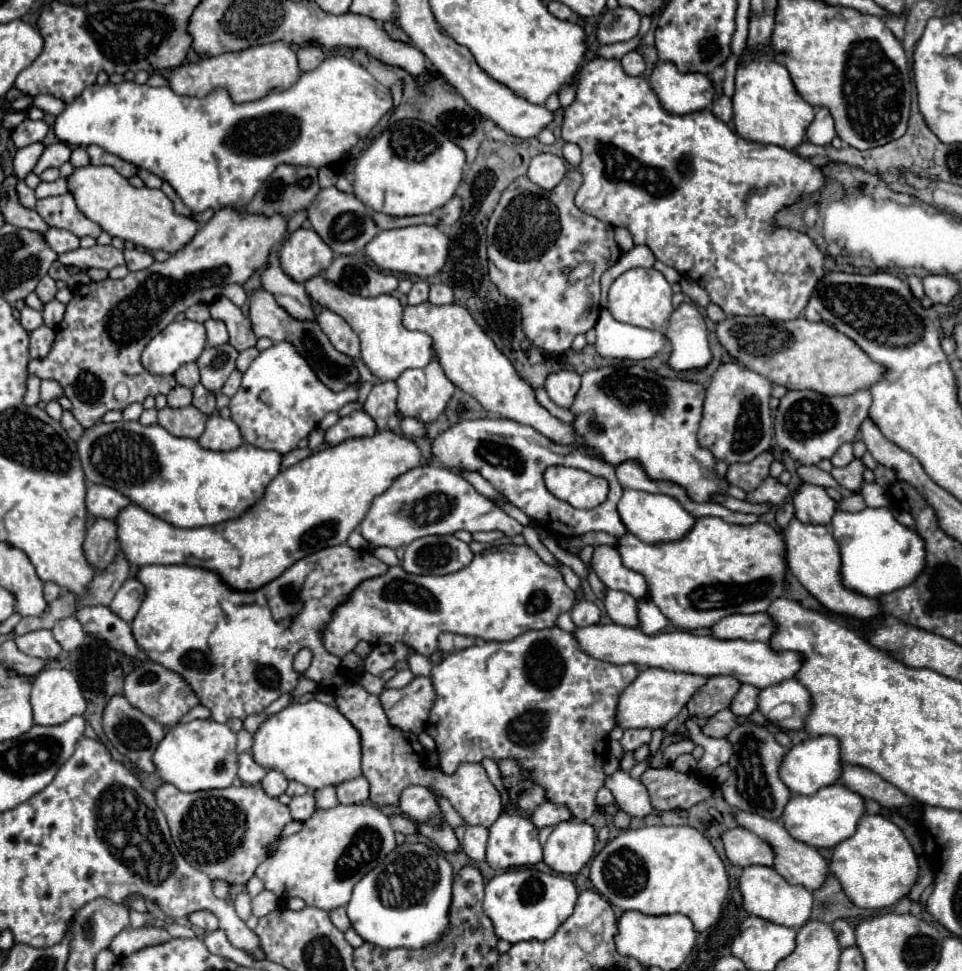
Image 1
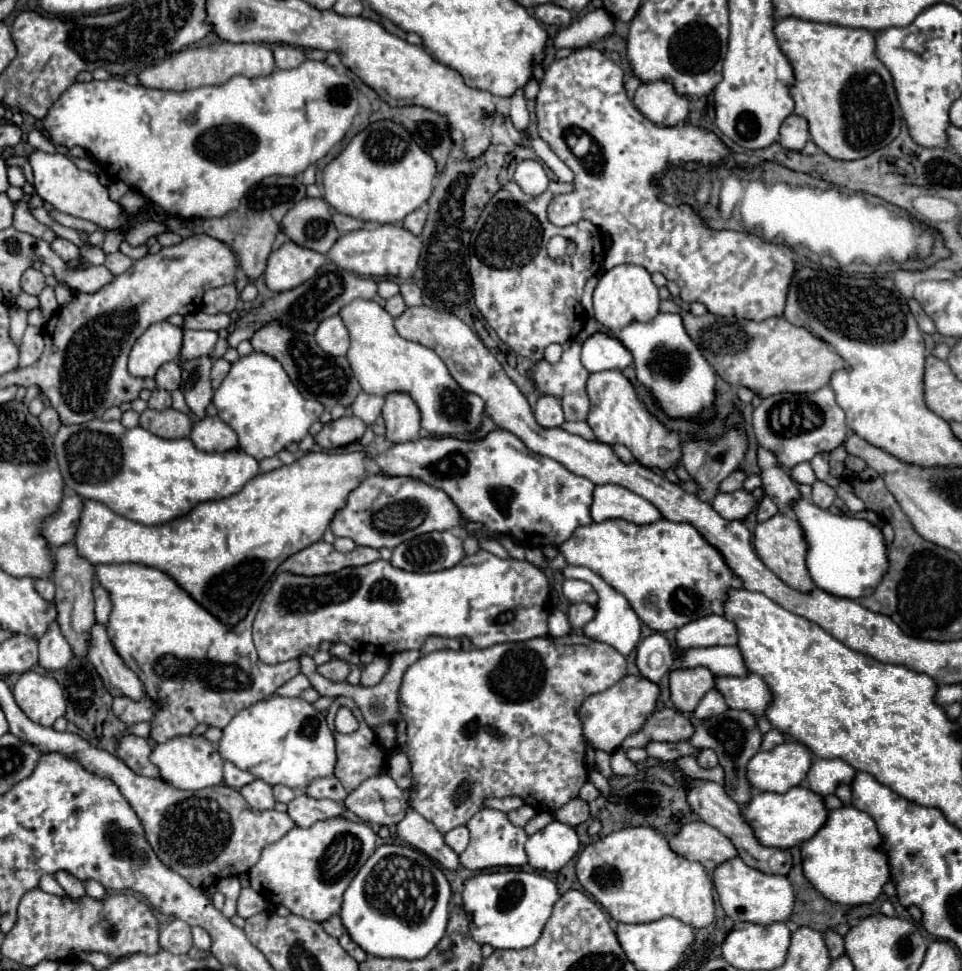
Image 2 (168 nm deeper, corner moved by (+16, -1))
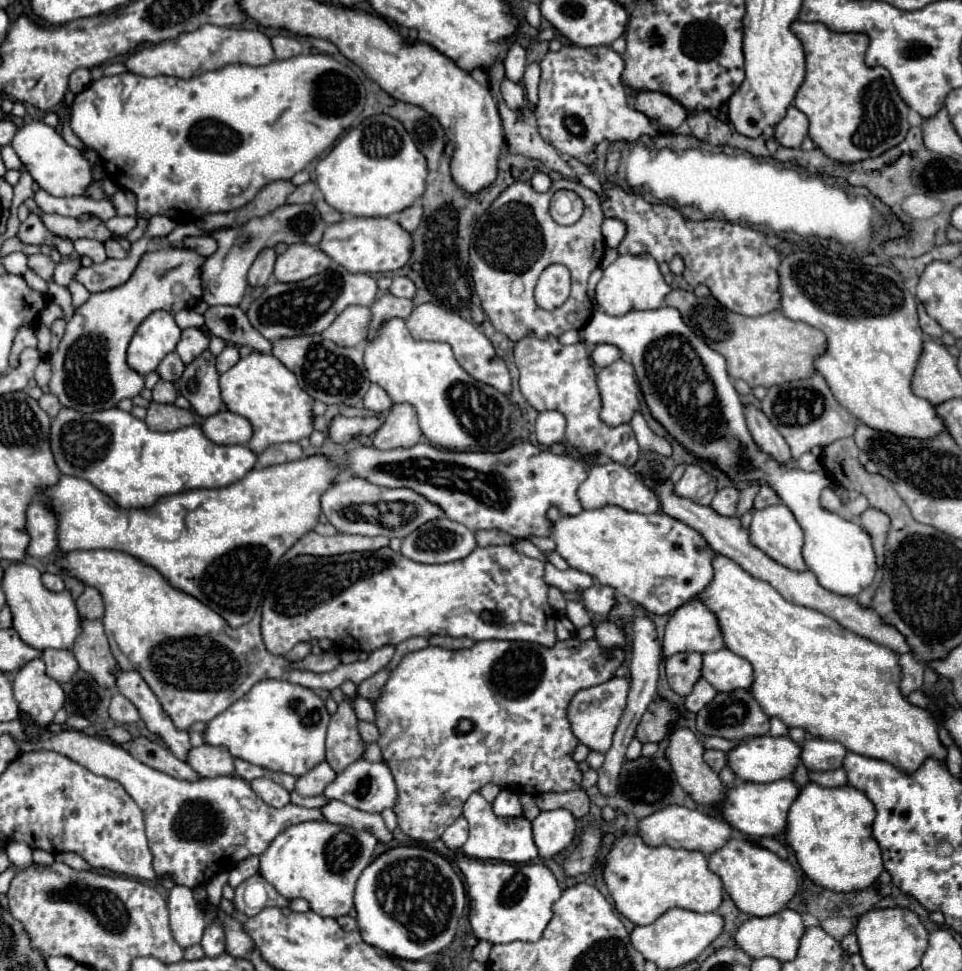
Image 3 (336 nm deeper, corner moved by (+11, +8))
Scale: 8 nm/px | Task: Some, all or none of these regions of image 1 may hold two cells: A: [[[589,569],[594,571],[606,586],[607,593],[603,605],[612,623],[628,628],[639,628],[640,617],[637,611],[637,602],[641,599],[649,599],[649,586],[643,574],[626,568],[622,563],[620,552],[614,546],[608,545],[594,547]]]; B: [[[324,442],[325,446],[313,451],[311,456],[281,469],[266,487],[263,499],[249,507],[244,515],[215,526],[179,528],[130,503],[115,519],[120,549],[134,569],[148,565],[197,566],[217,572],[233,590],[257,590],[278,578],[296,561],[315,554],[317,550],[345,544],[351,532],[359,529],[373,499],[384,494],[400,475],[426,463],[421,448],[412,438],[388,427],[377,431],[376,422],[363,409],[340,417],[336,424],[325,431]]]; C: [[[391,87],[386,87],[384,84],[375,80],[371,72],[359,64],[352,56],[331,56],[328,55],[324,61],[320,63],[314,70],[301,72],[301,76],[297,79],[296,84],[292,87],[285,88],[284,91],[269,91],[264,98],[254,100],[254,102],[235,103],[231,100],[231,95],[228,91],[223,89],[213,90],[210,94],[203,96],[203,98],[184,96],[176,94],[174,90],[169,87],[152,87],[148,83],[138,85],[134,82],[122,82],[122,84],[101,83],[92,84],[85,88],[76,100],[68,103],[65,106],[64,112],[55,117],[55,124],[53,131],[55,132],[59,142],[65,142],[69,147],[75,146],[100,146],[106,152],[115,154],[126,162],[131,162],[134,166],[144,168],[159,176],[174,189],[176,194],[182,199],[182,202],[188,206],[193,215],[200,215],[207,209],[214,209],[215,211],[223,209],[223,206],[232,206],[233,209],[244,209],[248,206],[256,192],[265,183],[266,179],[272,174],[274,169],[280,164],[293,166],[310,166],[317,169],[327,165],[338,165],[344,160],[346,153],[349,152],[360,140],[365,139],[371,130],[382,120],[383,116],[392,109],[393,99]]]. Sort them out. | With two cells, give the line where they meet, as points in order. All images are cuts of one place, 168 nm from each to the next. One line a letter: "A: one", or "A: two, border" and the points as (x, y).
A: two, border (607, 589), (626, 591), (638, 601)
B: two, border (376, 430), (371, 435), (348, 437), (333, 445), (327, 444), (325, 446)
C: one

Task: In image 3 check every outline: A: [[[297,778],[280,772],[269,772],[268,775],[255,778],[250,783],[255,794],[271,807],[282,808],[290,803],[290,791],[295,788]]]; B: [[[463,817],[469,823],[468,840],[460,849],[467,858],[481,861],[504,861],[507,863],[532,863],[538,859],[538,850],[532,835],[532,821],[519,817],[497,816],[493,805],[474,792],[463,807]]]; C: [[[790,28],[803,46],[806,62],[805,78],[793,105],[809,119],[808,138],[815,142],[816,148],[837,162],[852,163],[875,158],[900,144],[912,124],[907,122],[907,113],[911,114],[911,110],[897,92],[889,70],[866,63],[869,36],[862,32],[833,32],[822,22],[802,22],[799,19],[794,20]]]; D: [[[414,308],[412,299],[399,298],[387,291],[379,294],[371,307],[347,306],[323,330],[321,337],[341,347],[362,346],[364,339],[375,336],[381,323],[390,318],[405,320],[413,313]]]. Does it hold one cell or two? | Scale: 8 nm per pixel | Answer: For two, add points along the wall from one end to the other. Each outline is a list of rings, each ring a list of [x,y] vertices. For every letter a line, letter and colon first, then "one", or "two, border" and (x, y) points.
A: two, border (267, 777), (270, 777), (289, 791)
B: one
C: one
D: two, border (370, 307), (371, 318), (367, 337)

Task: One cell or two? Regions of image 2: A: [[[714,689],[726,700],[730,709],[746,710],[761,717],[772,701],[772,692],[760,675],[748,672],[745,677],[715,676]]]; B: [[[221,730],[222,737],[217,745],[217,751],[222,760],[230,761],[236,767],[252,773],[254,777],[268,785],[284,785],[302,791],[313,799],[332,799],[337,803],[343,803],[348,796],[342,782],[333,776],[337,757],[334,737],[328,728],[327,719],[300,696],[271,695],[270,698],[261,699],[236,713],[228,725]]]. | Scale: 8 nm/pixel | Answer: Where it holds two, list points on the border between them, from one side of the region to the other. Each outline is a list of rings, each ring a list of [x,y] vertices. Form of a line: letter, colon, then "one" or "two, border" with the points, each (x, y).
A: one
B: two, border (332, 776), (319, 776), (302, 791)

